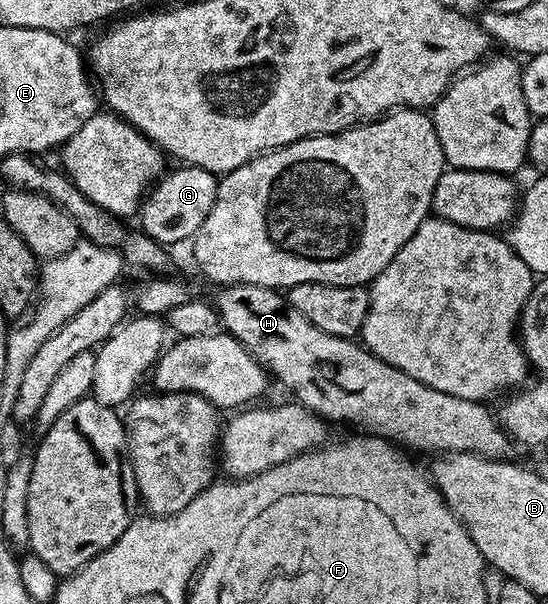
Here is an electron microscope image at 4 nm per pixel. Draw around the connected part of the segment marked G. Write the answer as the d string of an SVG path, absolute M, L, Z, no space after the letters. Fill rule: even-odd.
M178 166L178 171L170 170L162 174L156 184L149 188L139 207L140 230L162 245L192 240L199 225L207 221L207 213L217 200L218 176L202 167Z

